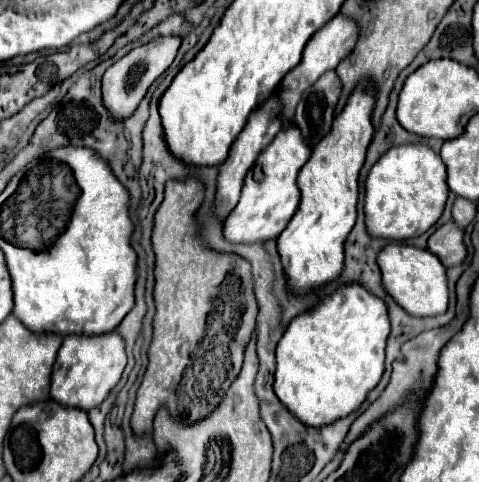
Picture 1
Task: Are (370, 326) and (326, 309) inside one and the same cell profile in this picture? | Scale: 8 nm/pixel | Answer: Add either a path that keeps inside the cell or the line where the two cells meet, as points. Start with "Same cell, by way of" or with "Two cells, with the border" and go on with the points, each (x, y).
Same cell, by way of (348, 320)

